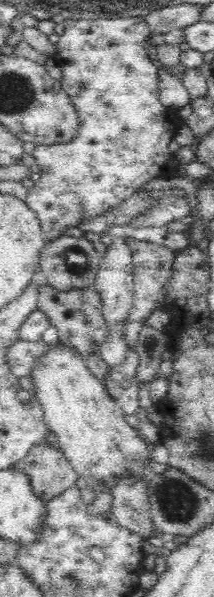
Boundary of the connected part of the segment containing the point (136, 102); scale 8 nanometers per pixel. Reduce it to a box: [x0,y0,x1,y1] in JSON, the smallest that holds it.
[25,17,181,242]

